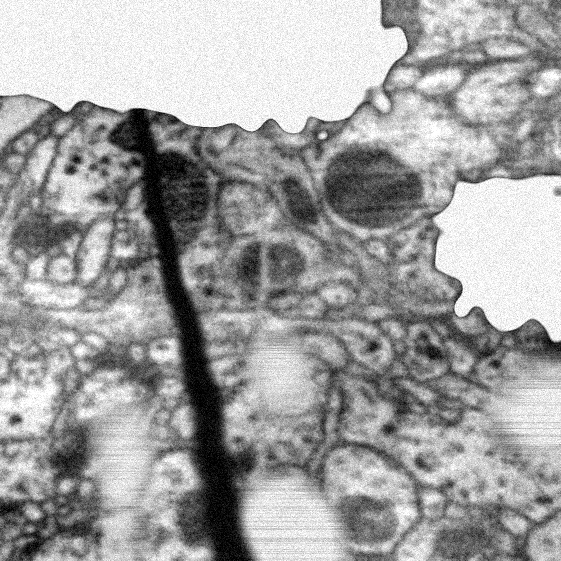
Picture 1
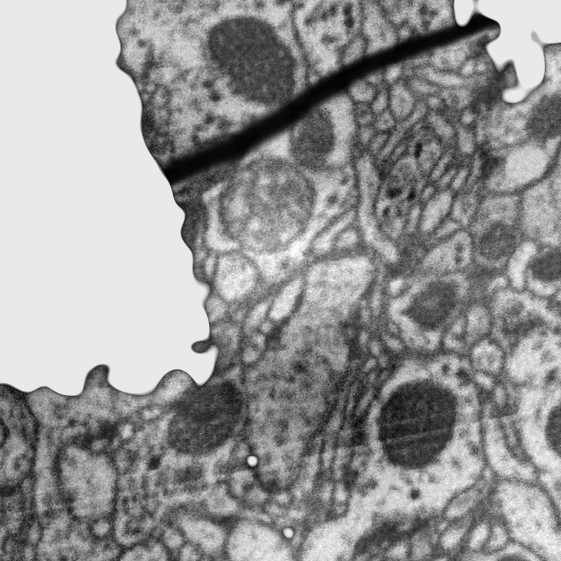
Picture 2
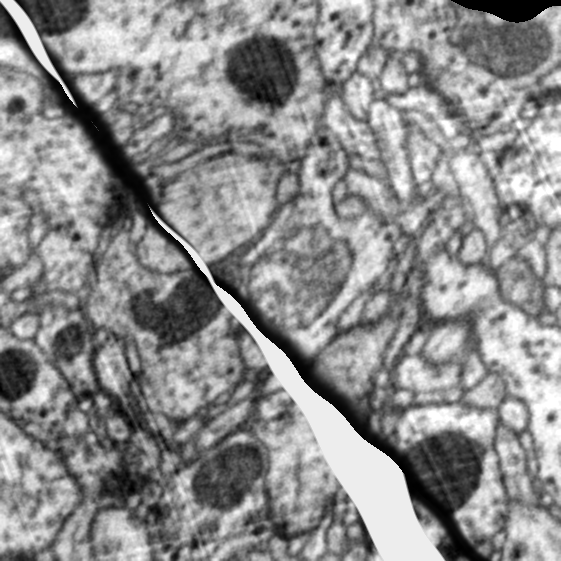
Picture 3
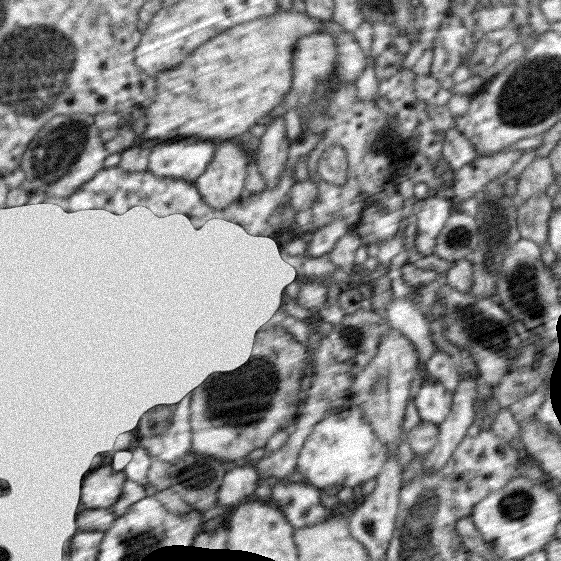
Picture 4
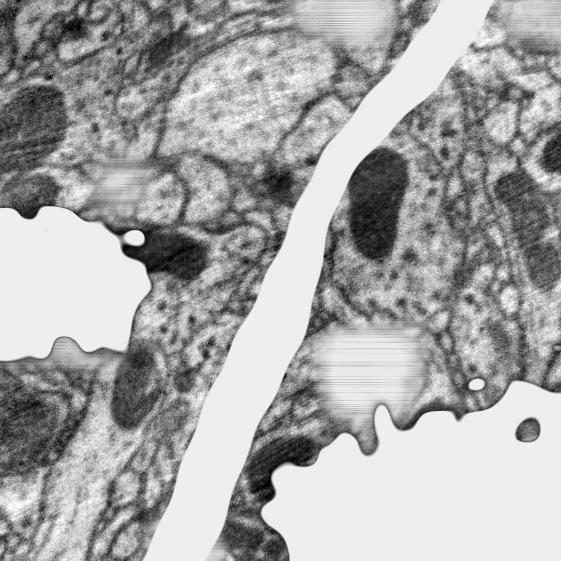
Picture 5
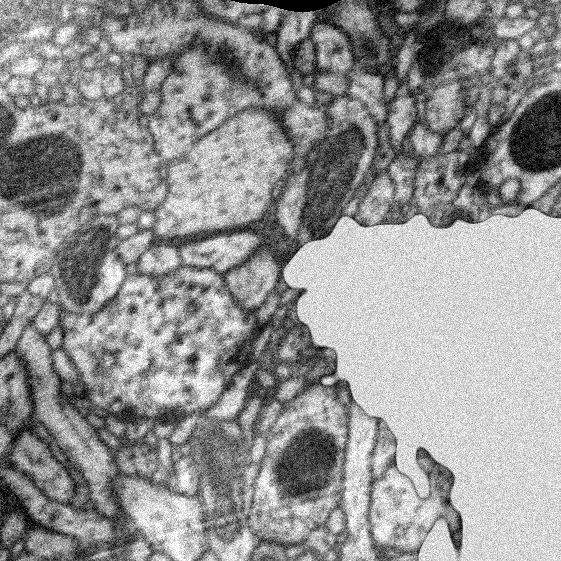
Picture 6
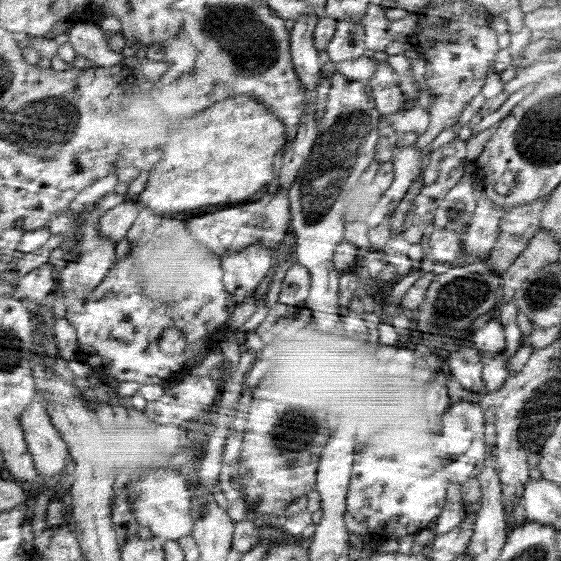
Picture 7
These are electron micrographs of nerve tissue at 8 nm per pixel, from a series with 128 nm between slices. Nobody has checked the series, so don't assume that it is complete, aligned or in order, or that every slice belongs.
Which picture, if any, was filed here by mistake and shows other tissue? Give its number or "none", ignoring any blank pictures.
1

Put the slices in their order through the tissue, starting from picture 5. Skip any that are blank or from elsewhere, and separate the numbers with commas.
5, 4, 6, 7, 2, 3

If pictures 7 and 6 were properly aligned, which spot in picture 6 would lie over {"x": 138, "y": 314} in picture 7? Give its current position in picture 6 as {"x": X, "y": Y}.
{"x": 150, "y": 347}

